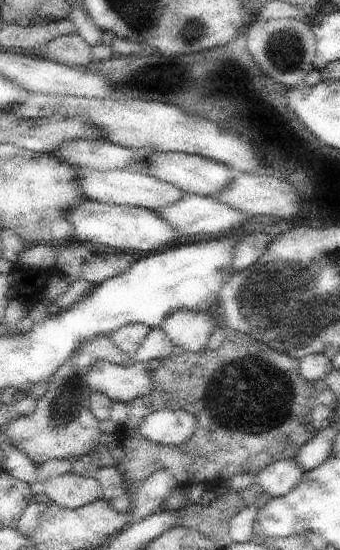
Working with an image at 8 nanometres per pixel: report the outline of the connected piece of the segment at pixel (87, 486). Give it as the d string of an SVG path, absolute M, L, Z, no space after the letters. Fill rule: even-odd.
M72 472L45 481L37 480L30 488L36 498L47 499L70 510L100 497L100 485L95 477L83 477Z

